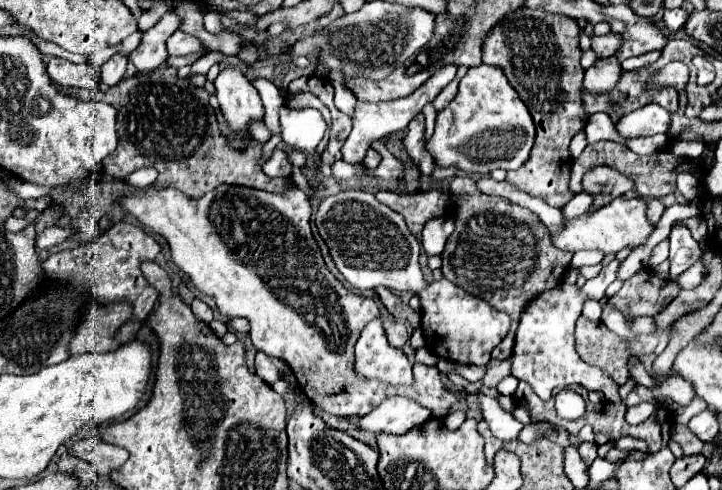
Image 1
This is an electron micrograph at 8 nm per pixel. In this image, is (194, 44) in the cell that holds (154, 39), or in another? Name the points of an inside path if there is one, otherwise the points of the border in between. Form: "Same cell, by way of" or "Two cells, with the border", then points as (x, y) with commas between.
Two cells, with the border (169, 56), (167, 54), (167, 49), (165, 46), (166, 39), (168, 39), (168, 37), (171, 37), (176, 31), (181, 30)

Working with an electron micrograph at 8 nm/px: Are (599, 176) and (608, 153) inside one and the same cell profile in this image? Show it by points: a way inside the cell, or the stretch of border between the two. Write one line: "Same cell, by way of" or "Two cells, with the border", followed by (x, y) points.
Two cells, with the border (583, 190), (582, 181), (584, 175), (597, 166), (610, 166), (622, 173), (622, 175), (628, 176), (628, 179), (632, 179), (635, 183), (634, 189)

